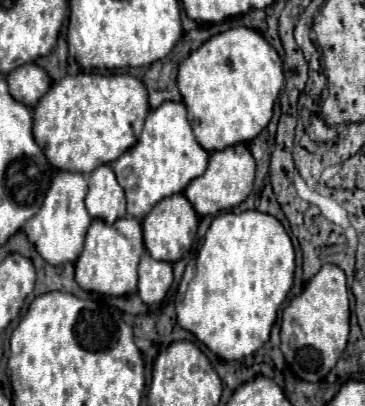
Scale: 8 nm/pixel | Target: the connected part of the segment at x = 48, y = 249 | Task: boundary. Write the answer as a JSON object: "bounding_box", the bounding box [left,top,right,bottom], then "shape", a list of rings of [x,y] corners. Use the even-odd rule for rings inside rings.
{"bounding_box":[22,170,92,266],"shape":[[[68,170],[58,172],[56,178],[52,180],[52,186],[44,198],[40,212],[24,224],[22,230],[26,232],[30,242],[36,244],[36,250],[42,254],[42,258],[48,264],[58,266],[64,262],[74,262],[80,256],[86,230],[92,222],[92,218],[88,216],[88,210],[84,206],[86,192],[88,192],[88,182],[86,182],[84,174],[68,172]]]}

